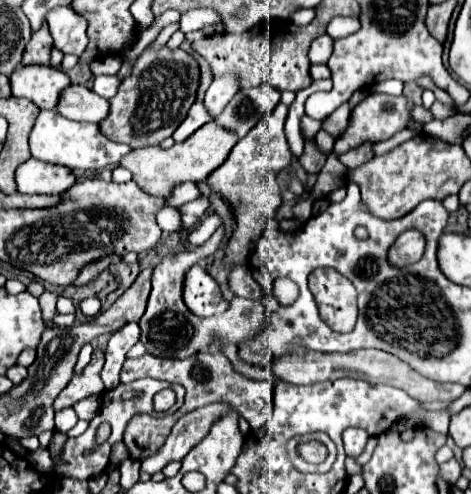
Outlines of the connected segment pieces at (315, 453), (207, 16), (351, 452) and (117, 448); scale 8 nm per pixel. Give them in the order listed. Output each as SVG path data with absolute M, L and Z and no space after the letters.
M314 440L306 442L306 444L300 444L298 450L300 450L304 460L314 462L314 464L320 464L326 458L326 446L320 444L320 442L314 442Z
M196 8L196 10L190 10L188 14L184 14L184 16L180 18L180 30L182 30L182 32L200 30L202 26L214 24L214 22L220 22L220 18L216 16L216 12L212 12L212 10L208 10L208 8Z
M346 428L342 434L344 450L350 458L358 458L368 442L368 434L360 428Z
M116 442L112 446L112 454L110 454L110 464L112 466L120 466L124 460L128 458L128 448L124 442Z

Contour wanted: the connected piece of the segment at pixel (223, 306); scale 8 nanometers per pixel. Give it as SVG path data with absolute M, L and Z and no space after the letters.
M192 266L186 274L184 302L196 316L218 316L230 308L222 298L216 280L200 266Z

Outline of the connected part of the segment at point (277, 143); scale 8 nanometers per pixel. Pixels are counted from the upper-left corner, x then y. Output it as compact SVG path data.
M278 104L272 114L264 116L258 126L254 126L238 144L236 150L232 150L232 154L228 156L228 160L224 162L224 166L220 166L220 170L214 170L212 176L208 178L208 184L220 192L230 206L234 208L236 214L236 222L238 228L228 244L228 252L224 262L234 262L234 264L246 264L248 256L254 250L256 240L260 238L260 228L262 222L268 216L274 216L274 212L280 208L282 204L282 196L280 196L280 186L274 178L274 174L268 172L280 172L284 168L290 166L290 146L286 142L284 136L284 120L286 120L286 112L288 106L286 104Z

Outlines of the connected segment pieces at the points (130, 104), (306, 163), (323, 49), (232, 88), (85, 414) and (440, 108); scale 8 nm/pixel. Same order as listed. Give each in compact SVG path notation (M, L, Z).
M162 48L162 50L144 50L132 70L132 76L126 78L120 88L118 94L114 98L110 98L110 114L108 118L104 118L100 122L100 132L106 138L114 138L114 142L124 142L128 146L134 148L144 148L144 146L158 146L162 140L170 138L174 134L174 130L180 126L180 122L186 118L190 106L196 100L196 88L198 88L198 62L184 50L170 50L170 48Z
M314 138L305 142L304 154L298 158L298 162L308 172L320 172L322 170L324 162L326 162L326 156L318 152Z
M328 34L318 36L318 38L312 42L312 46L310 46L310 54L308 54L310 62L312 62L312 64L326 64L328 58L330 58L330 54L332 54L332 42L334 42L334 40L332 40Z
M228 74L228 78L214 78L214 82L210 84L210 88L206 90L206 98L204 98L204 106L208 110L210 116L218 116L224 106L228 104L228 100L234 98L234 94L238 92L236 88L236 76Z
M92 395L77 402L73 408L80 420L91 421L100 409L102 396Z
M436 100L436 102L434 102L430 108L430 111L432 112L435 119L444 119L453 116L452 108L452 105L442 104Z

